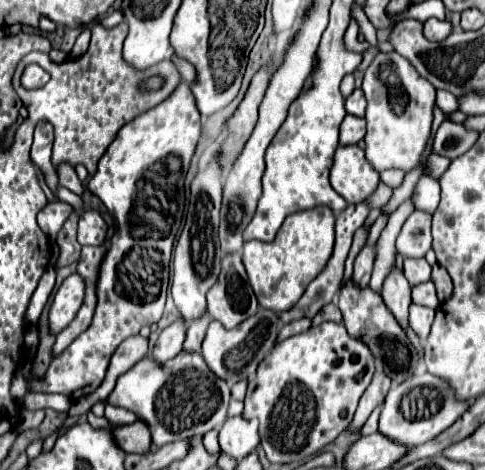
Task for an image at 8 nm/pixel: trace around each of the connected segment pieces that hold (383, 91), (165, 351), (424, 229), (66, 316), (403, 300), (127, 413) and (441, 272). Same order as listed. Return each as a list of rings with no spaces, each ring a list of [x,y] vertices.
[[[379,52],[363,76],[363,92],[367,98],[367,136],[365,154],[373,168],[401,168],[405,172],[413,170],[425,150],[427,138],[431,134],[433,108],[435,108],[435,88],[429,80],[419,76],[419,72],[397,52]]]
[[[183,318],[169,324],[157,338],[157,344],[153,348],[153,358],[171,360],[173,356],[177,356],[177,352],[181,352],[183,348],[185,330],[187,330],[187,322]]]
[[[415,210],[403,224],[397,250],[401,256],[421,258],[431,248],[431,214],[423,210]]]
[[[71,274],[59,286],[53,304],[49,308],[49,332],[59,334],[77,314],[83,296],[83,280],[79,274]]]
[[[393,268],[393,272],[387,276],[381,296],[383,296],[385,306],[391,310],[391,314],[399,322],[399,326],[405,330],[409,342],[415,346],[415,350],[419,352],[419,358],[421,358],[421,340],[411,330],[409,320],[407,320],[409,318],[409,304],[411,304],[411,286],[399,268]]]
[[[105,404],[105,418],[111,424],[131,424],[133,420],[137,420],[137,416],[131,410],[125,410],[113,404]]]
[[[435,264],[433,272],[431,272],[431,280],[433,280],[435,288],[437,288],[439,300],[447,300],[451,296],[451,292],[453,292],[453,284],[451,284],[451,278],[445,272],[445,268],[441,268],[439,264]]]

